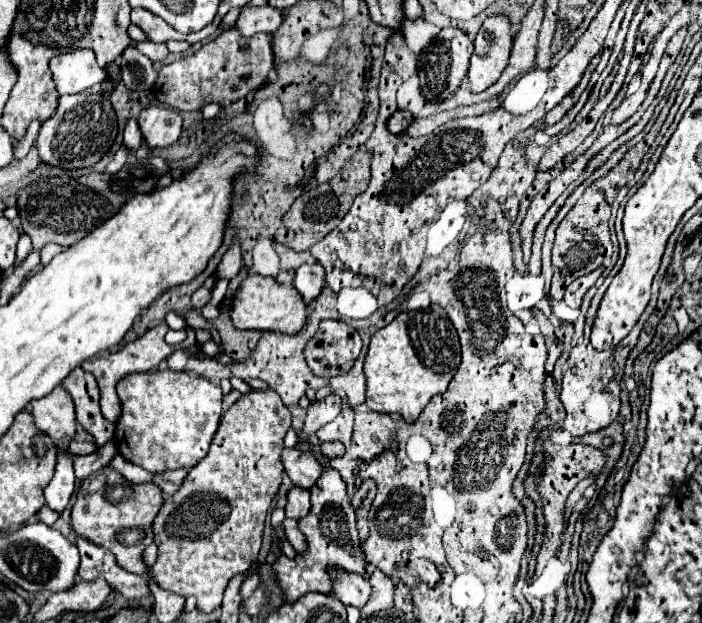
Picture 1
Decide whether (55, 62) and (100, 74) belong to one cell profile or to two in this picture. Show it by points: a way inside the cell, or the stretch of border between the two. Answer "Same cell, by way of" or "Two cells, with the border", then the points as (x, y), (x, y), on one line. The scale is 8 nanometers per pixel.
Same cell, by way of (54, 64)

